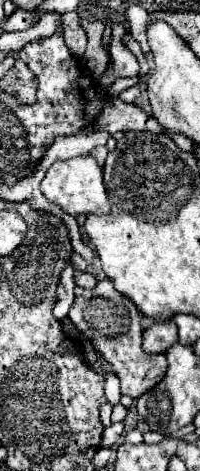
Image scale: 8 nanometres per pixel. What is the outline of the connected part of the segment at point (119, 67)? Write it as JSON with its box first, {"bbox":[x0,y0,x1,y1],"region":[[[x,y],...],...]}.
{"bbox":[99,23,140,88],"region":[[[113,23],[112,41],[109,51],[110,63],[113,68],[103,74],[104,77],[99,79],[100,83],[108,88],[114,81],[121,77],[138,76],[140,66],[133,53],[124,46],[122,37],[125,32],[123,23]]]}

